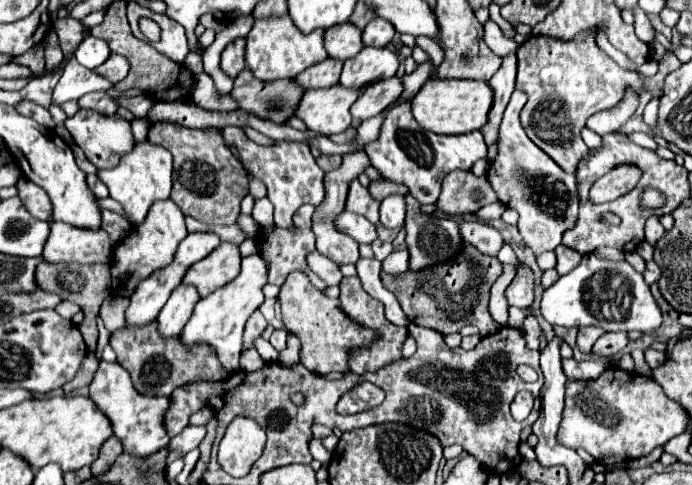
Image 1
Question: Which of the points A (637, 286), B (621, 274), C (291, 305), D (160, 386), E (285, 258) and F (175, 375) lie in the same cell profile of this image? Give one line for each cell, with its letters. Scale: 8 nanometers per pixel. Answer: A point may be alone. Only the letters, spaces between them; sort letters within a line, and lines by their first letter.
A B
C
D F
E

